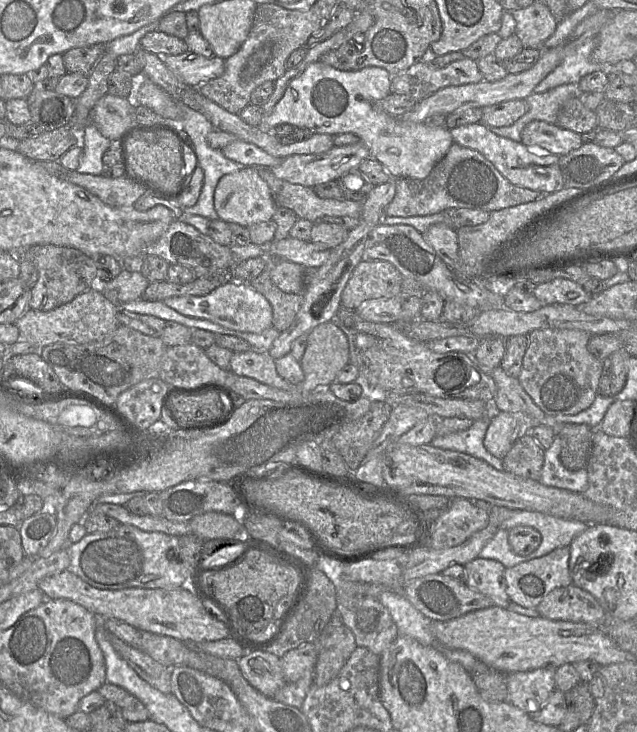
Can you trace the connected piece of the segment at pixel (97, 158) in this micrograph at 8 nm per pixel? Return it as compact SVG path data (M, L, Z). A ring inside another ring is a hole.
M94 124L87 125L82 138L83 152L76 171L82 174L101 175L103 169L102 156L112 143L100 133Z

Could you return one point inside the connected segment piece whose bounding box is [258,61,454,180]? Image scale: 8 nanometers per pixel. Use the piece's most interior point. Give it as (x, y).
(323, 99)

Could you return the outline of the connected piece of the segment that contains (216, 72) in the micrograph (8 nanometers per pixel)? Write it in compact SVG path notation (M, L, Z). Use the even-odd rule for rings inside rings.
M191 51L162 56L165 65L185 84L198 88L224 73L225 59L213 55L204 57Z

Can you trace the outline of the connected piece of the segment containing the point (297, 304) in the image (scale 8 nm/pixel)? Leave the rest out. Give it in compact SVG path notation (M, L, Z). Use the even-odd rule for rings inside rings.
M267 255L266 268L249 284L270 302L273 311L272 327L281 333L294 322L302 304L302 294L285 293L273 284L270 272L277 260Z

